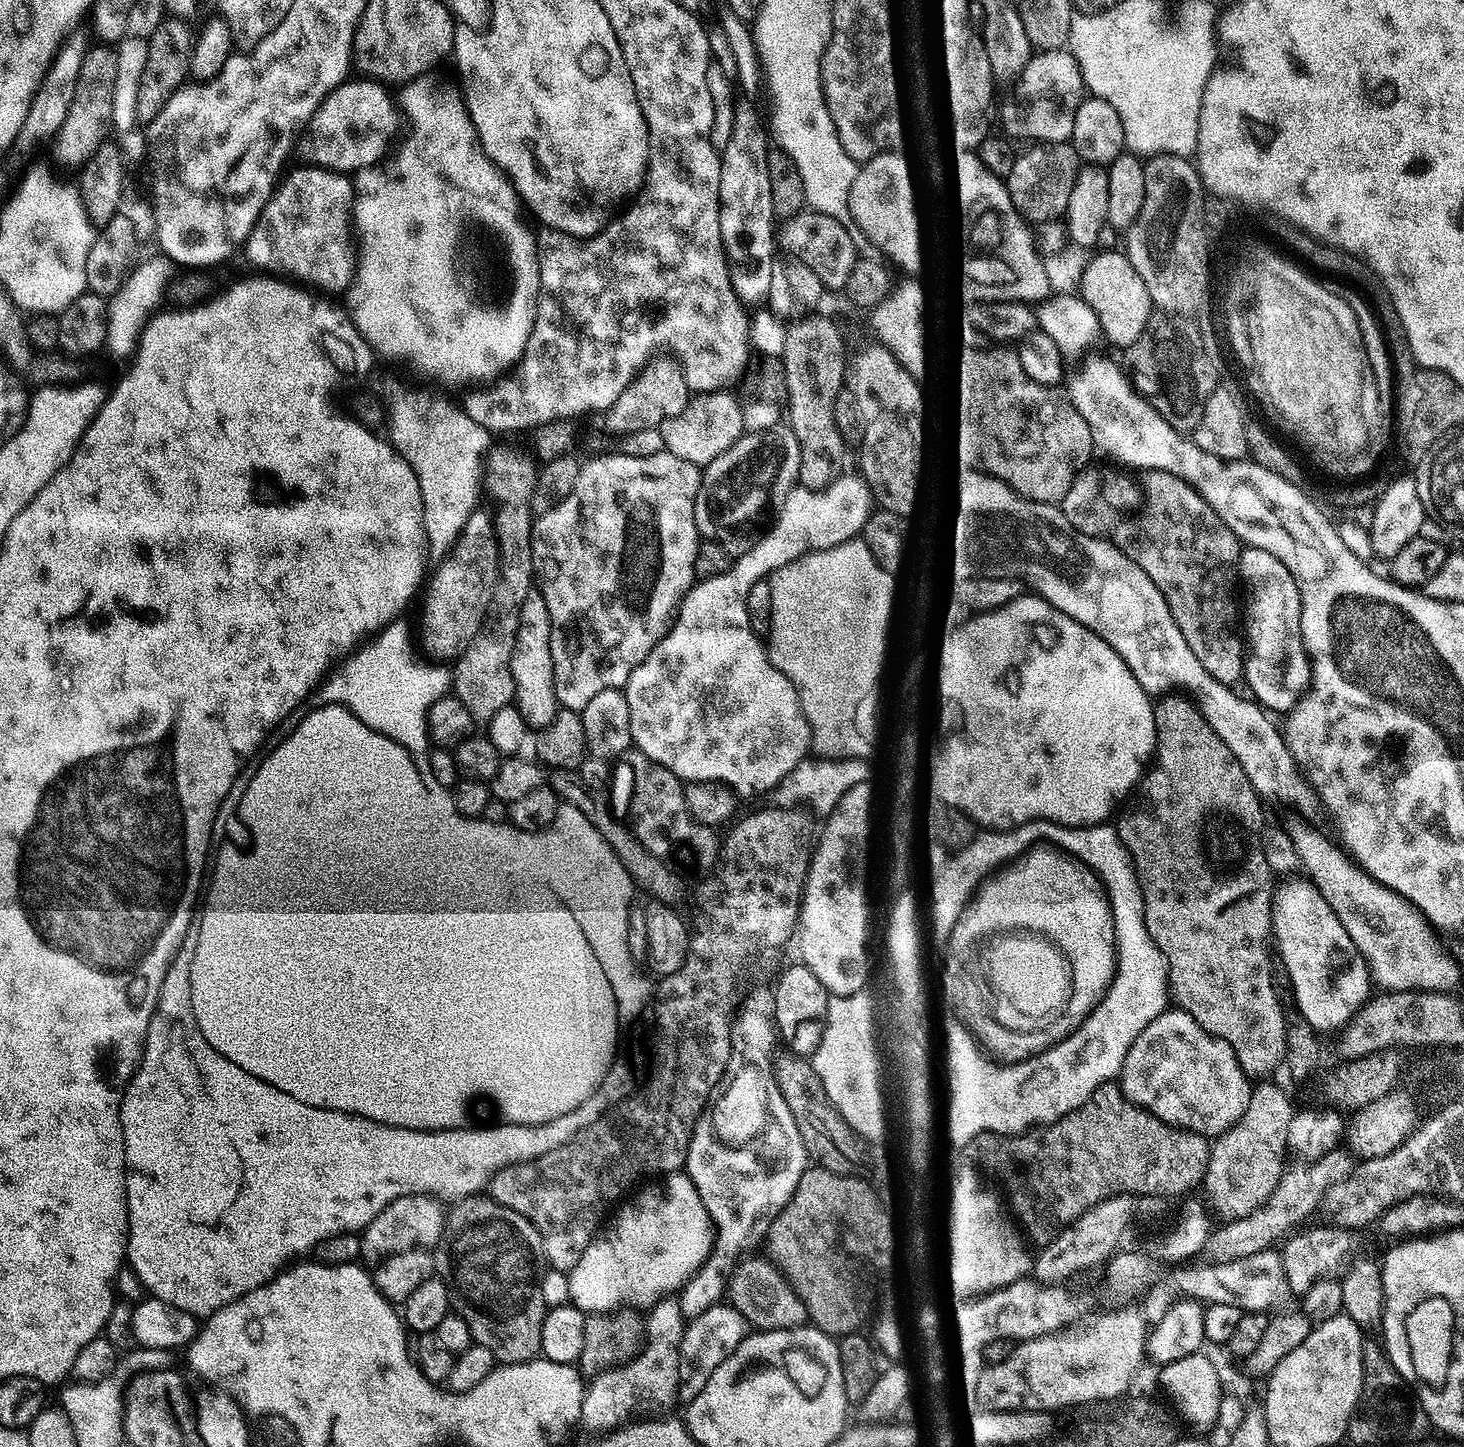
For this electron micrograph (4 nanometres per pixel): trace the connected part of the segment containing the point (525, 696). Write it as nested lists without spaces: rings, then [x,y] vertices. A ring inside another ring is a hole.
[[[531,587],[521,597],[518,613],[520,624],[514,632],[513,649],[509,666],[514,684],[512,702],[516,710],[523,717],[527,727],[544,729],[553,721],[558,705],[556,703],[555,688],[553,686],[552,655],[549,650],[549,634],[552,632],[552,623],[549,620],[549,611],[540,590]]]

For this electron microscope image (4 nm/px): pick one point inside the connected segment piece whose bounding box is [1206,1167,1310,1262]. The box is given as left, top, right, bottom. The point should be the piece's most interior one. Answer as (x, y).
(1257, 1232)

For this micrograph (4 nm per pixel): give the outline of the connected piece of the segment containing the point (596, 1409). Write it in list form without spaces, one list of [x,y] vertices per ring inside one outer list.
[[[648,1348],[637,1360],[629,1359],[619,1366],[605,1367],[605,1372],[600,1372],[588,1384],[584,1397],[578,1400],[578,1420],[588,1428],[600,1428],[599,1430],[611,1430],[619,1428],[625,1422],[633,1418],[644,1418],[649,1414],[664,1414],[672,1404],[676,1396],[676,1383],[680,1380],[680,1372],[668,1359],[672,1352],[668,1348]]]

